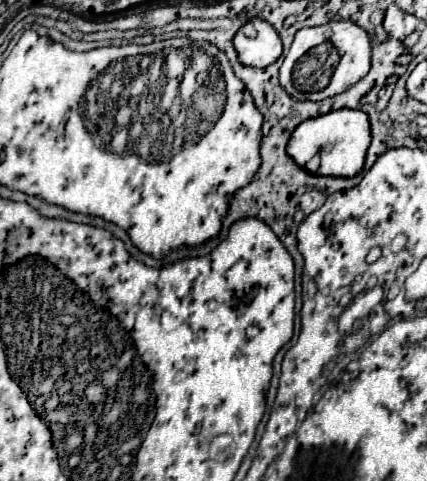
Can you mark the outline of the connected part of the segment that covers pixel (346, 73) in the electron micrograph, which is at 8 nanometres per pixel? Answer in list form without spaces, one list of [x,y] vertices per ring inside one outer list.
[[[351,20],[341,22],[327,22],[323,26],[301,28],[295,34],[289,54],[283,60],[279,70],[279,82],[287,90],[289,96],[295,100],[311,100],[321,102],[325,98],[333,98],[361,78],[367,76],[371,70],[371,40],[369,34],[359,28]]]

